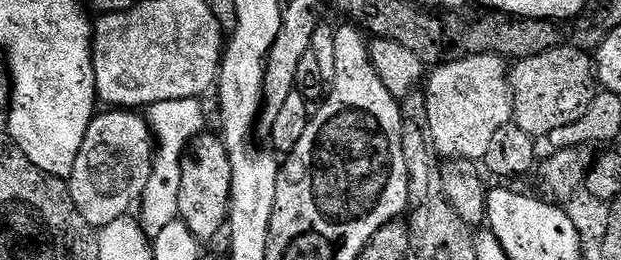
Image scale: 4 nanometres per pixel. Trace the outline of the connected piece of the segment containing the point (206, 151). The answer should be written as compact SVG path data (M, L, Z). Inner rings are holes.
M204 131L189 143L183 158L183 183L179 185L179 219L198 242L213 240L220 232L222 235L229 219L233 167L227 146L220 135L213 133L212 136L211 132Z

